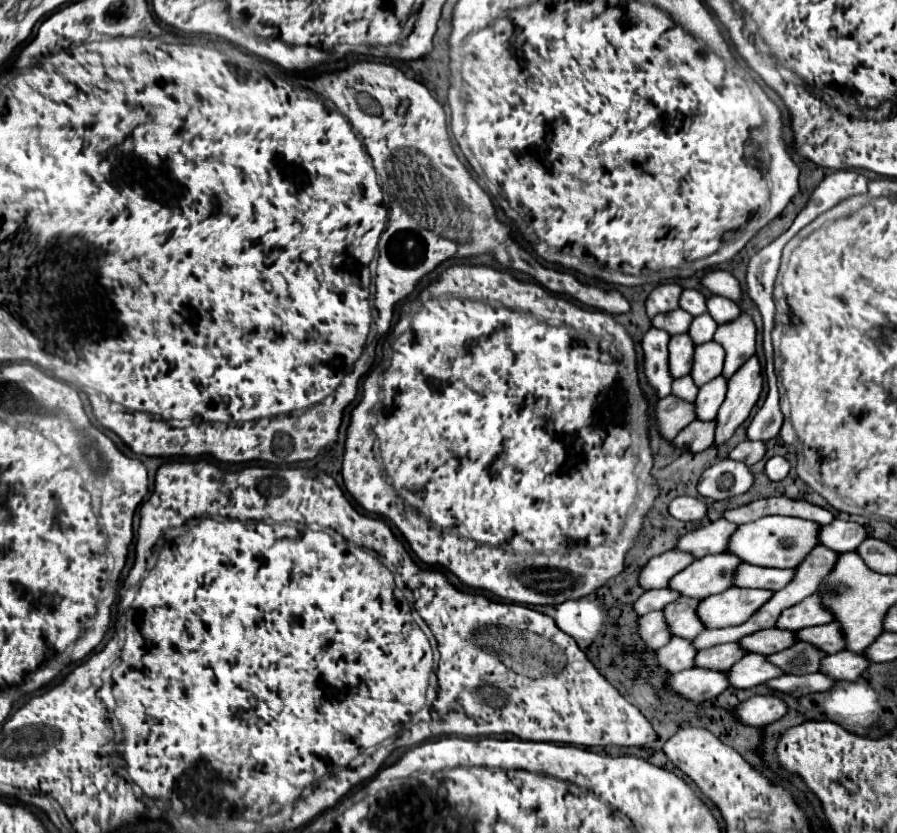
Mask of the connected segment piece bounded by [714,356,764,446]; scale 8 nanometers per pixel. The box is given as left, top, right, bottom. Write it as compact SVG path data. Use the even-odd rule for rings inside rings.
M752 356L742 368L728 380L728 392L726 400L722 402L722 408L716 416L716 432L714 432L714 446L724 444L734 430L750 416L750 410L758 402L758 396L762 392L764 380L760 374L760 362L756 356Z

